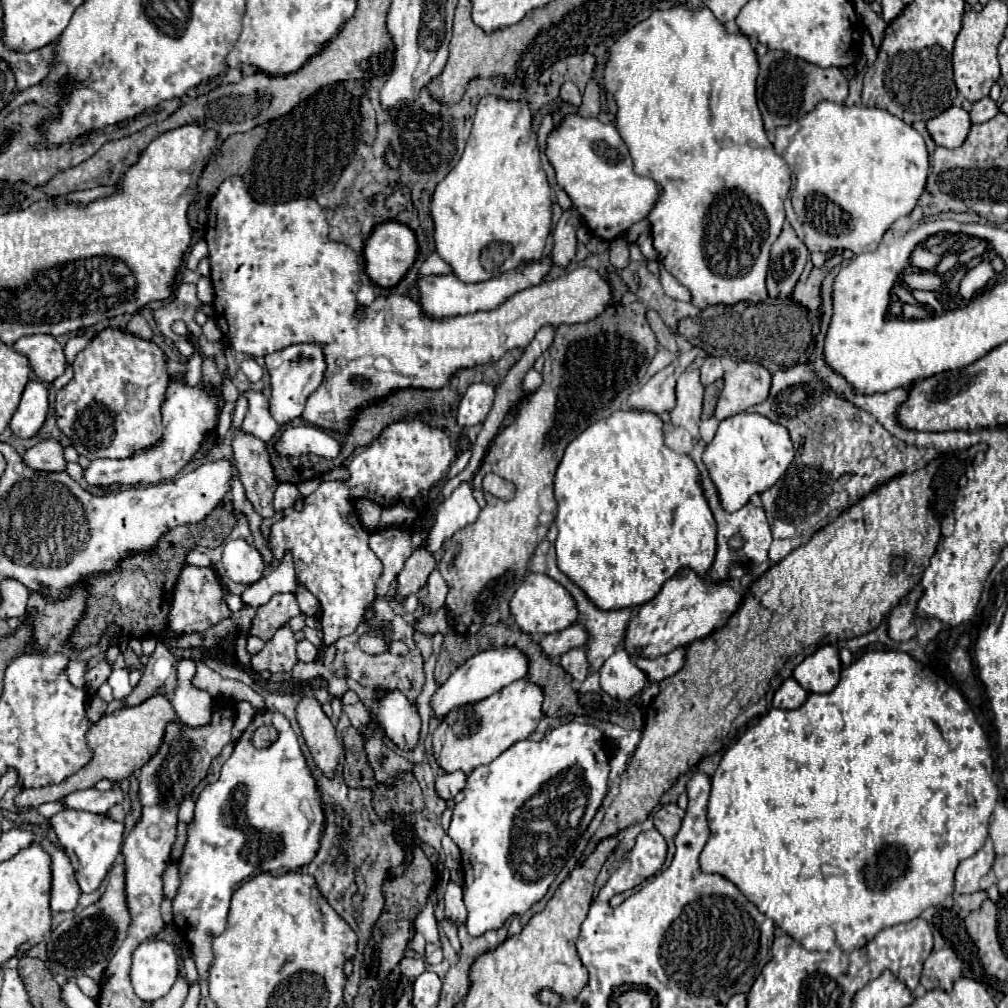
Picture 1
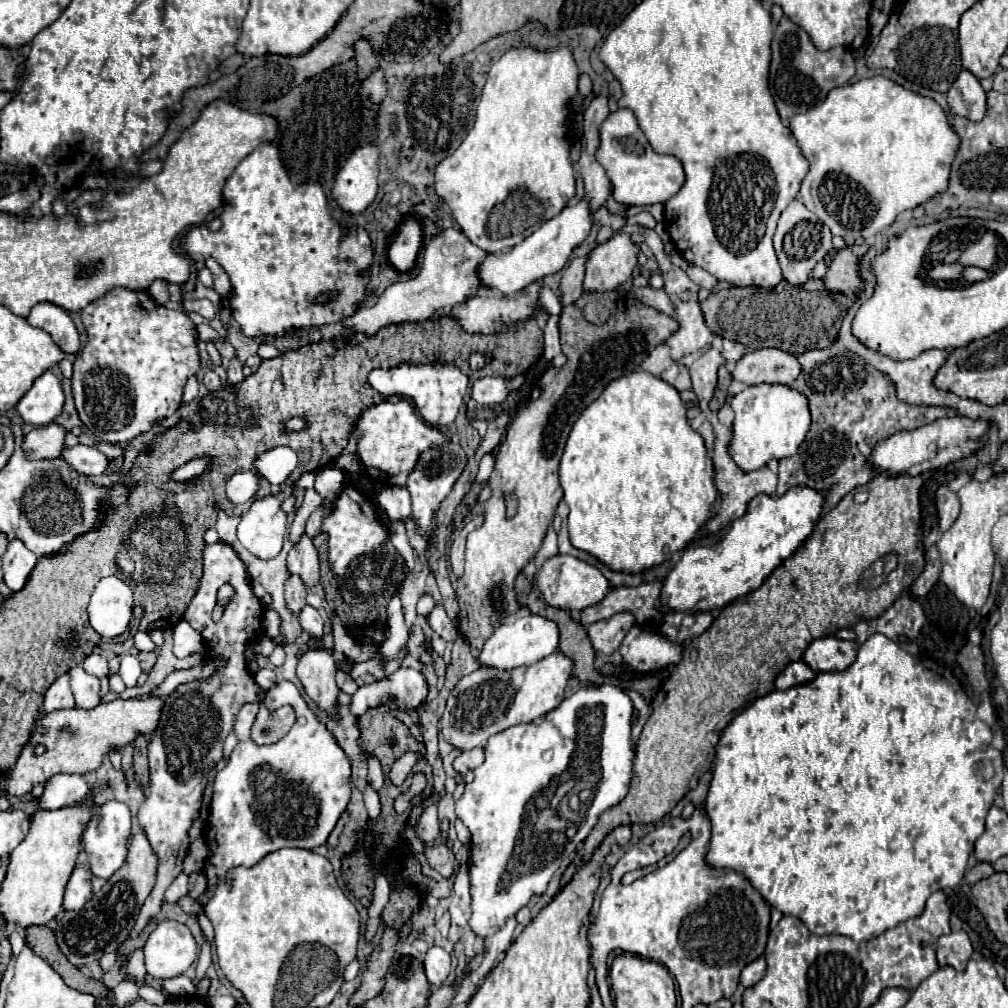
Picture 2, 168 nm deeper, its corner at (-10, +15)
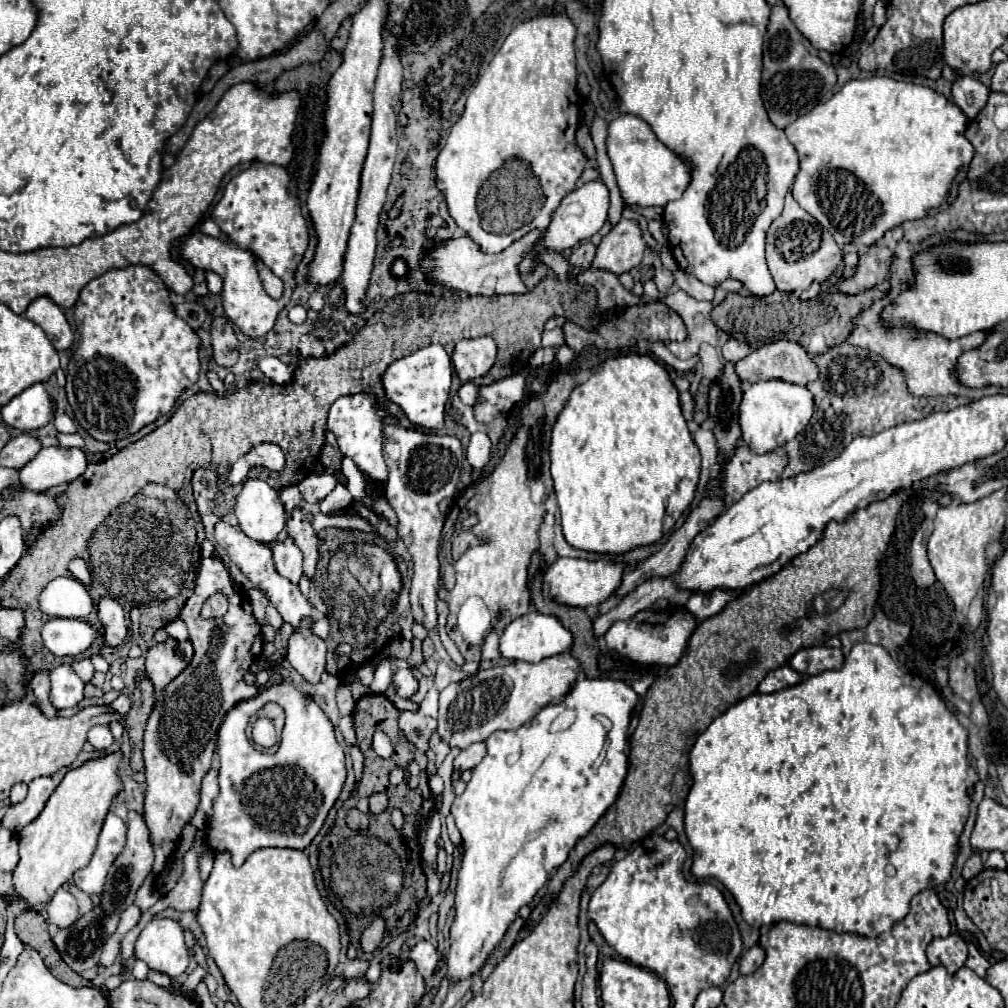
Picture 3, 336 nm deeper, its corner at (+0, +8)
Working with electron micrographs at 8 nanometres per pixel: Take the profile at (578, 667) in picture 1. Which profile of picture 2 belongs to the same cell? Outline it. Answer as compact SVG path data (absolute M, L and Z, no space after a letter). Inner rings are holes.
M619 613L613 615L607 621L597 621L587 627L587 635L591 637L591 645L597 653L611 655L613 651L619 649L623 637L627 635L627 629L635 625L633 615L629 613Z

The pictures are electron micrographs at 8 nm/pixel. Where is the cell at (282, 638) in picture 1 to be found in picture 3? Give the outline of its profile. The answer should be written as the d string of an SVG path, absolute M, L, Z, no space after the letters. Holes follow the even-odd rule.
M287 536L285 540L275 540L273 558L275 558L275 568L281 576L289 578L291 582L299 582L299 578L303 574L303 568L301 568L303 556L293 538Z

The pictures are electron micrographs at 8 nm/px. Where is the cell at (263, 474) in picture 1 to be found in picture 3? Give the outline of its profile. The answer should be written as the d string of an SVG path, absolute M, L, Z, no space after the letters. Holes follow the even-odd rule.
M219 316L211 322L211 344L213 344L213 358L219 366L231 368L237 362L239 340L225 316Z

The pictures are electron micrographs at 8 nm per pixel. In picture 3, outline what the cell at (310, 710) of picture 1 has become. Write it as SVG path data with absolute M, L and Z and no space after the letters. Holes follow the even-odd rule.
M301 620L299 628L289 636L285 658L307 682L315 684L325 670L325 654L327 644L323 638L313 634L313 620Z

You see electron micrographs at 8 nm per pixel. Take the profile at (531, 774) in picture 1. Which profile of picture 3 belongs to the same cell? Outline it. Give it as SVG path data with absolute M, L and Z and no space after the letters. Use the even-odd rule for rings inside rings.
M581 678L561 704L545 706L529 724L523 724L519 730L501 730L487 738L487 756L473 768L473 776L467 782L465 792L457 796L451 806L451 814L455 816L457 828L463 836L465 854L457 878L455 920L451 924L451 948L445 964L445 978L449 982L461 982L481 970L489 954L503 940L509 924L517 918L521 906L533 900L533 896L549 880L551 870L567 860L567 854L577 840L587 836L595 822L617 800L627 774L627 726L637 700L637 692L623 680ZM567 712L571 714L571 722L567 726L559 726L559 730L553 730L555 718L563 718ZM599 714L613 722L609 732L599 722ZM605 742L609 742L605 760L595 770L589 770L601 754Z

